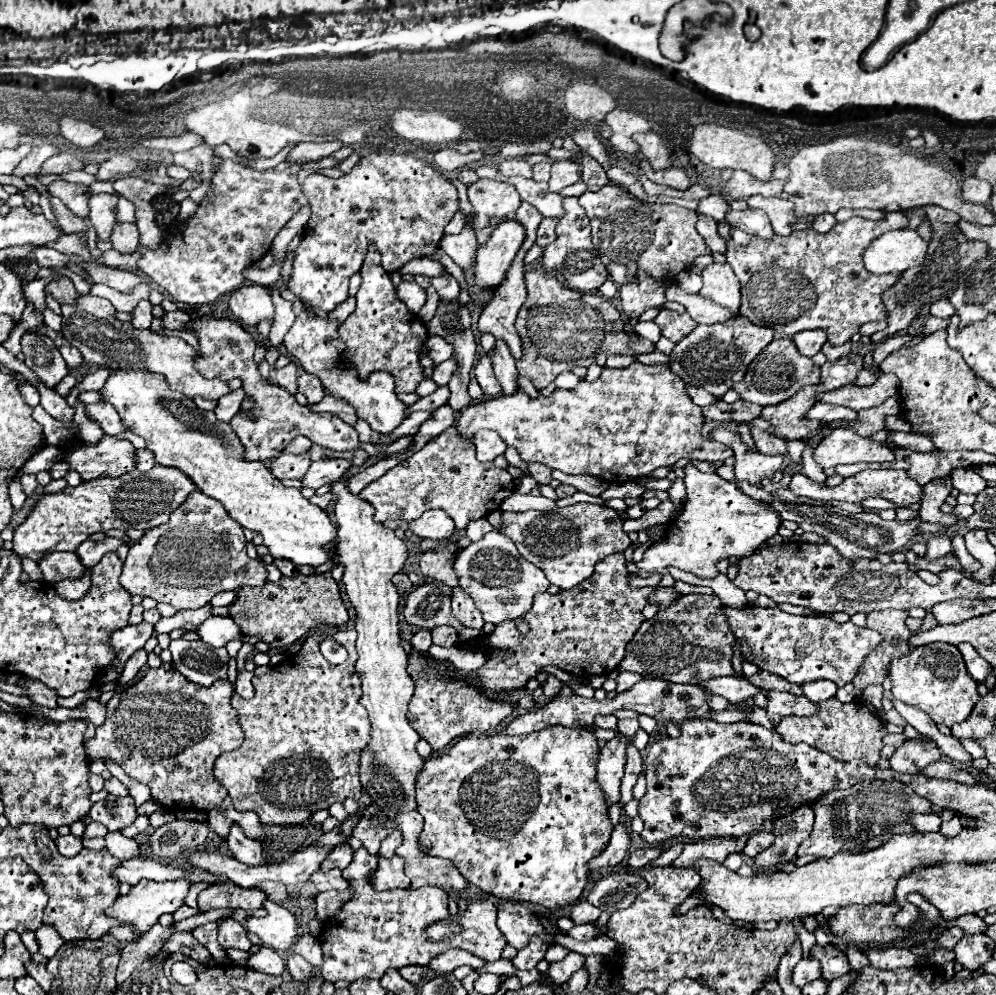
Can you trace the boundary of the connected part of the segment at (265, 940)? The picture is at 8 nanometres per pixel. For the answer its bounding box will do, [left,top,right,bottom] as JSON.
[244,900,298,950]

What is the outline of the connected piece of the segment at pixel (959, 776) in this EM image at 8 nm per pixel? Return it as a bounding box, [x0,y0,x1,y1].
[920,760,976,784]

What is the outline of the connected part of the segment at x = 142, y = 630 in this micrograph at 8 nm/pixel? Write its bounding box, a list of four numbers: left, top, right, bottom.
[112,622,152,664]

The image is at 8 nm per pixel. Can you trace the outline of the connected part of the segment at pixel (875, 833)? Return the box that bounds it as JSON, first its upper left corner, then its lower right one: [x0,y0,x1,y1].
[798,782,932,856]

